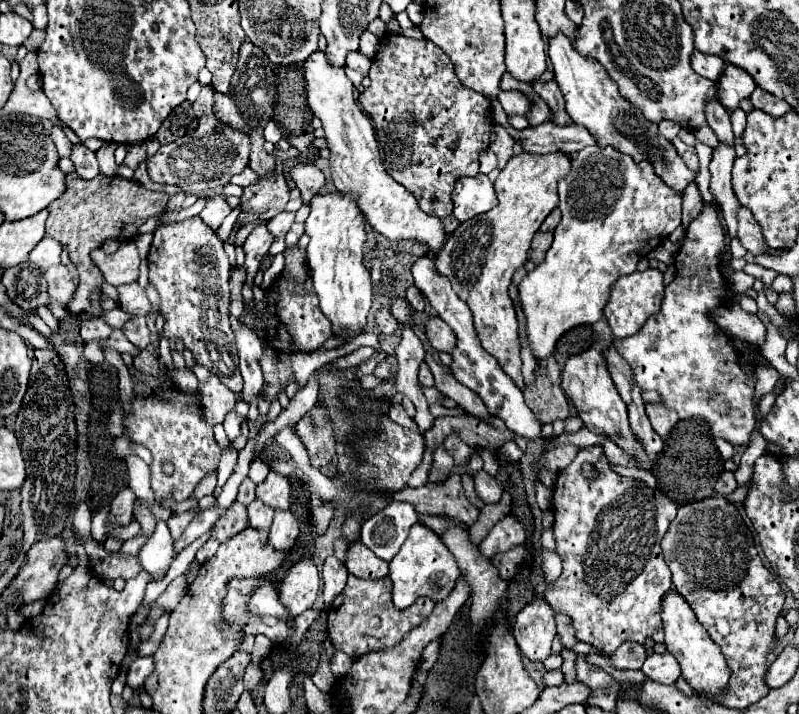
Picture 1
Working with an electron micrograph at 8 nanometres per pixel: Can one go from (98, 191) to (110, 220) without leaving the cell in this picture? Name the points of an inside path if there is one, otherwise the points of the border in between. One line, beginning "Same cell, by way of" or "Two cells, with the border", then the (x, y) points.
Same cell, by way of (104, 205)

